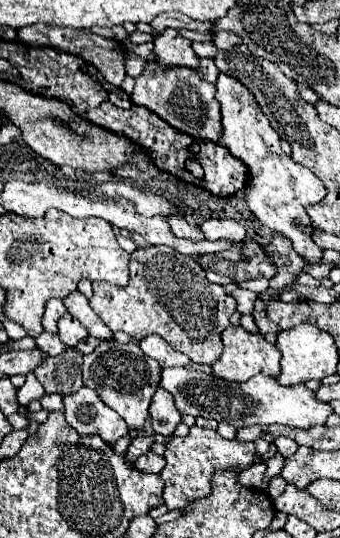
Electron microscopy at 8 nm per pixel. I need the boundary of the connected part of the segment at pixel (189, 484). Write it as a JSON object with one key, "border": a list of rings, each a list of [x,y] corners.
{"border":[[[191,427],[189,435],[185,437],[171,437],[165,449],[167,465],[161,471],[161,477],[165,481],[163,489],[163,501],[169,509],[183,509],[187,503],[191,503],[197,497],[205,497],[211,493],[209,479],[215,469],[247,469],[253,465],[255,455],[255,443],[239,443],[239,441],[227,441],[217,435],[213,429],[201,429]]]}

